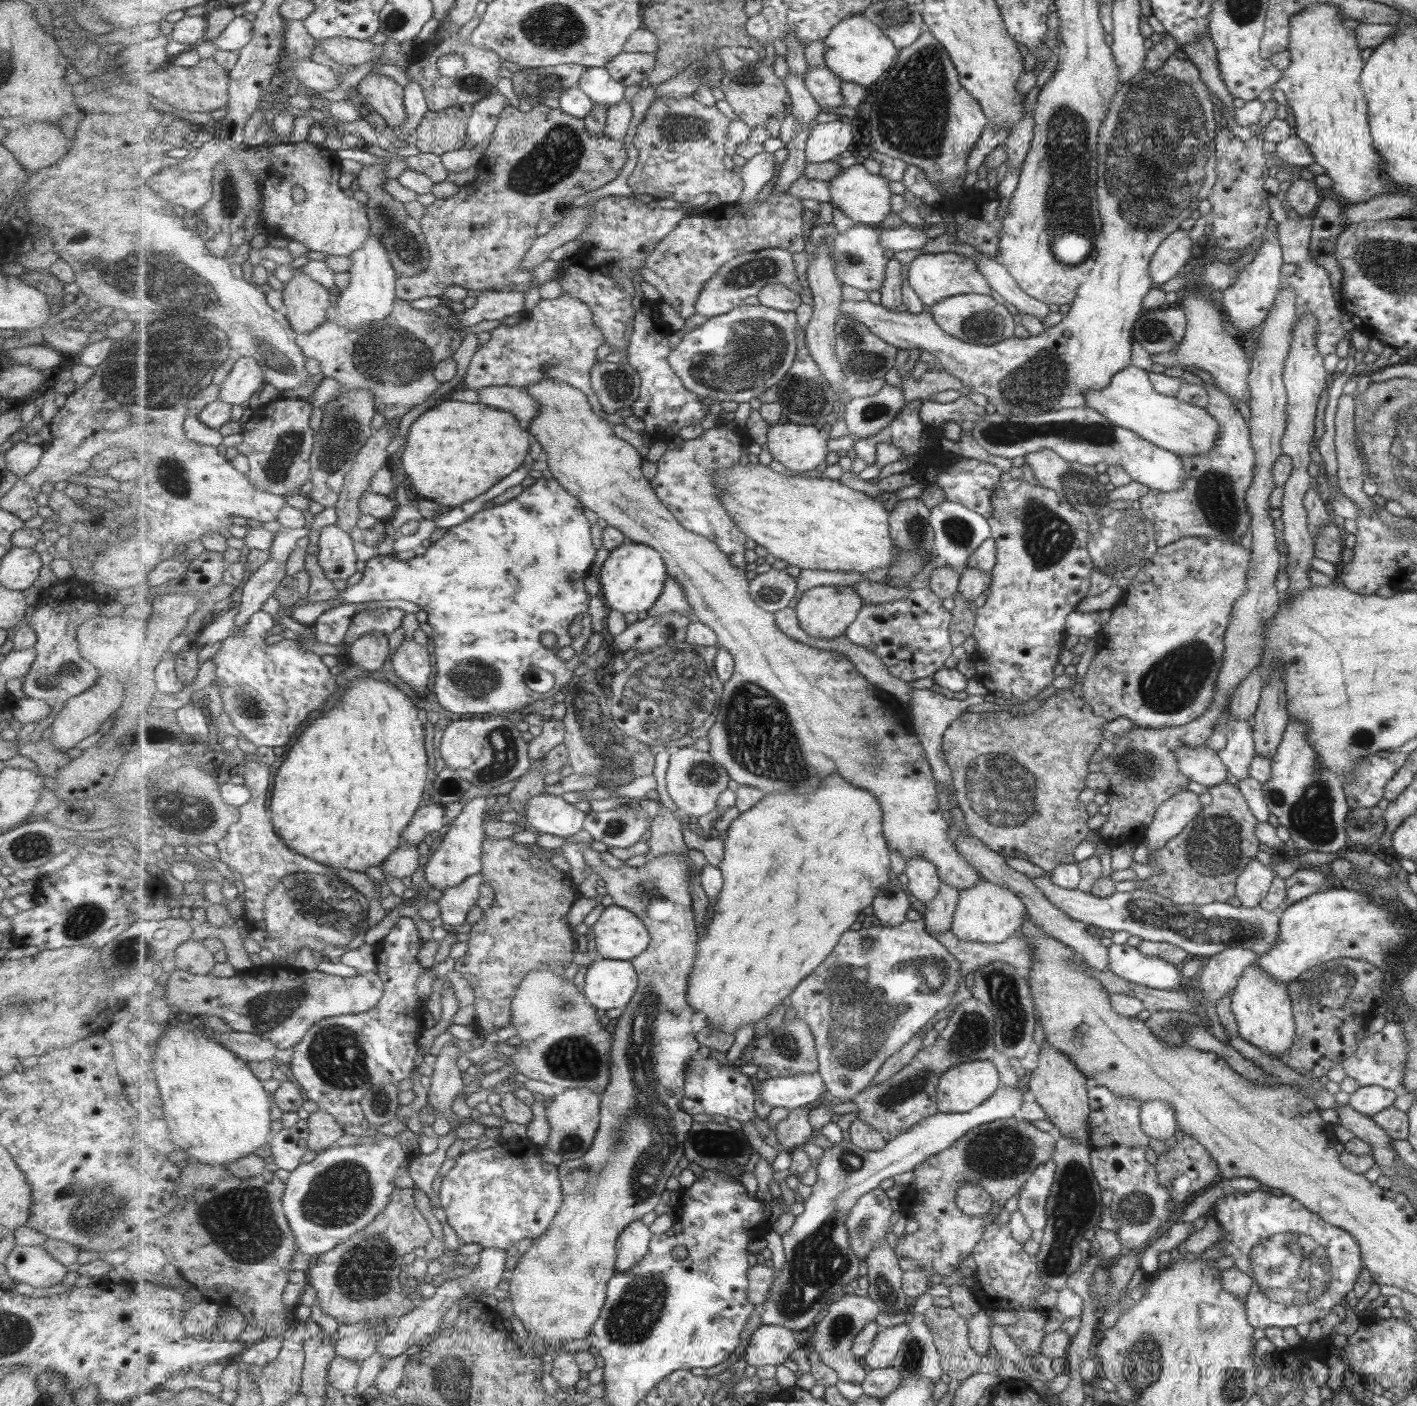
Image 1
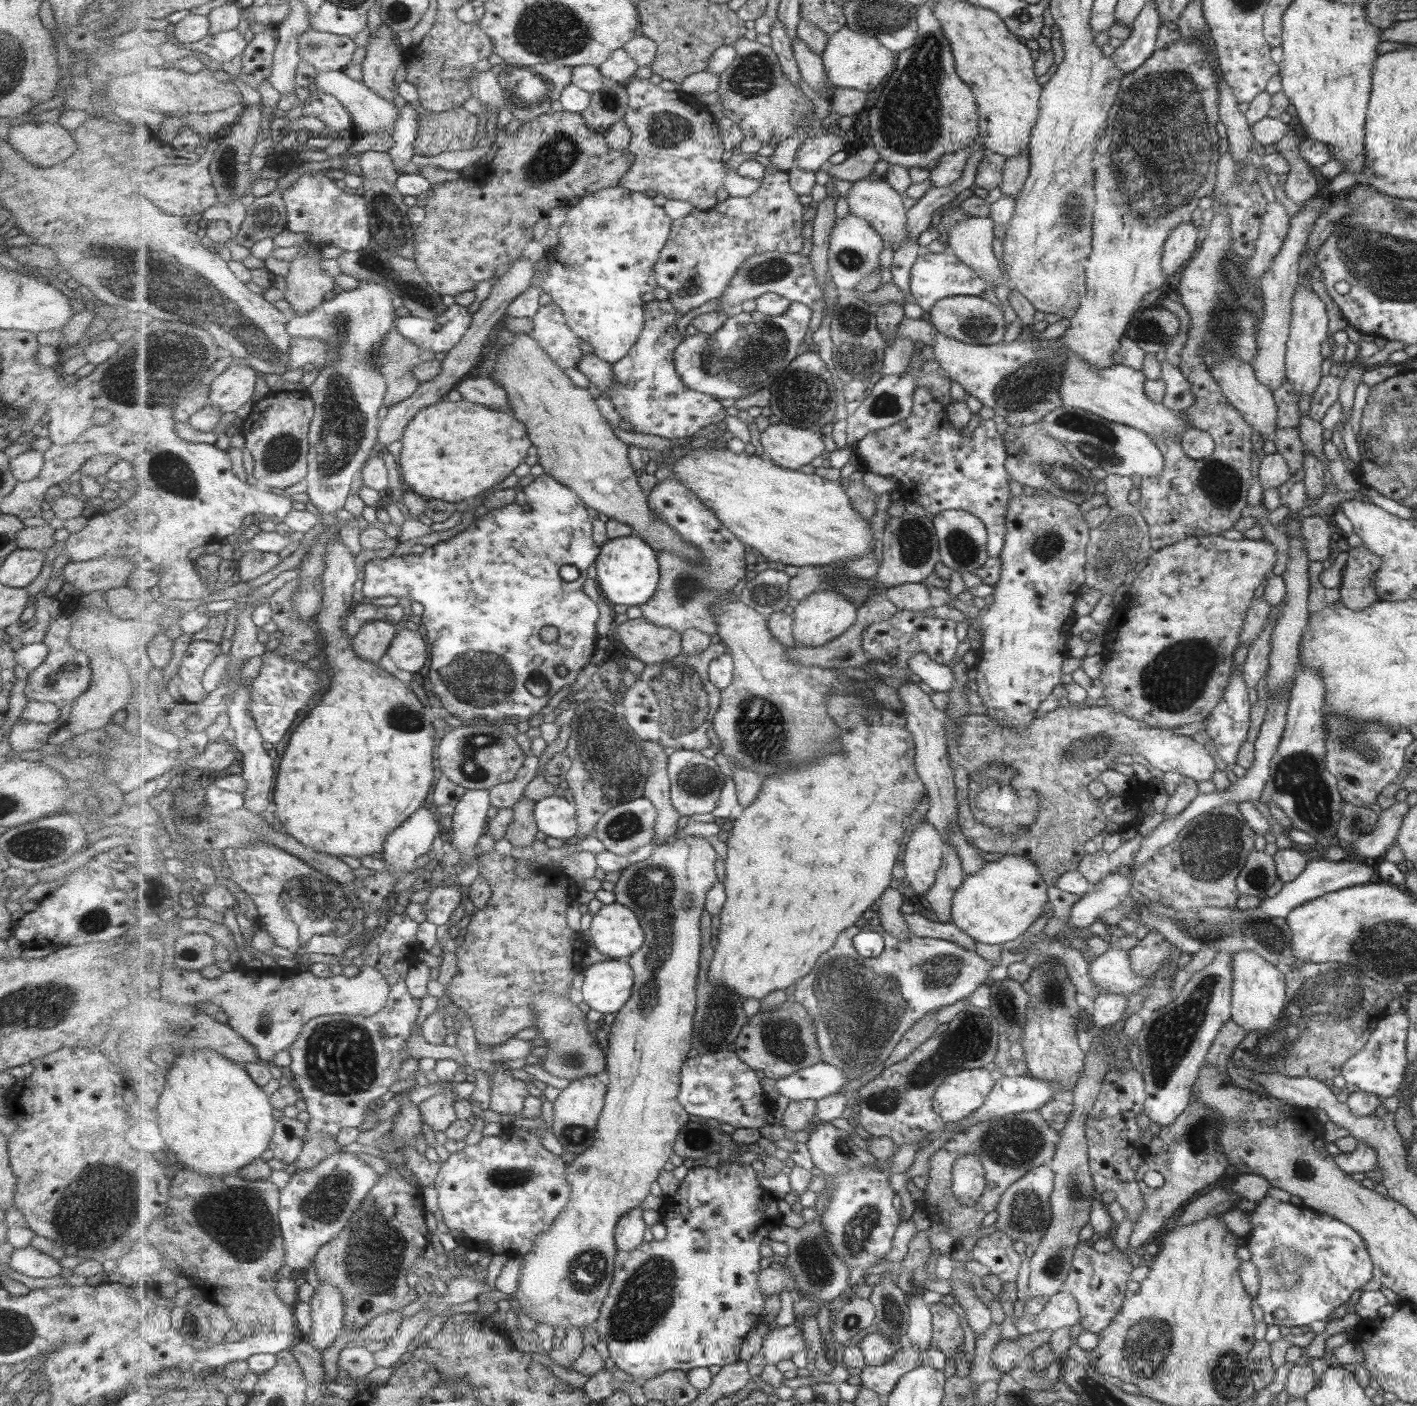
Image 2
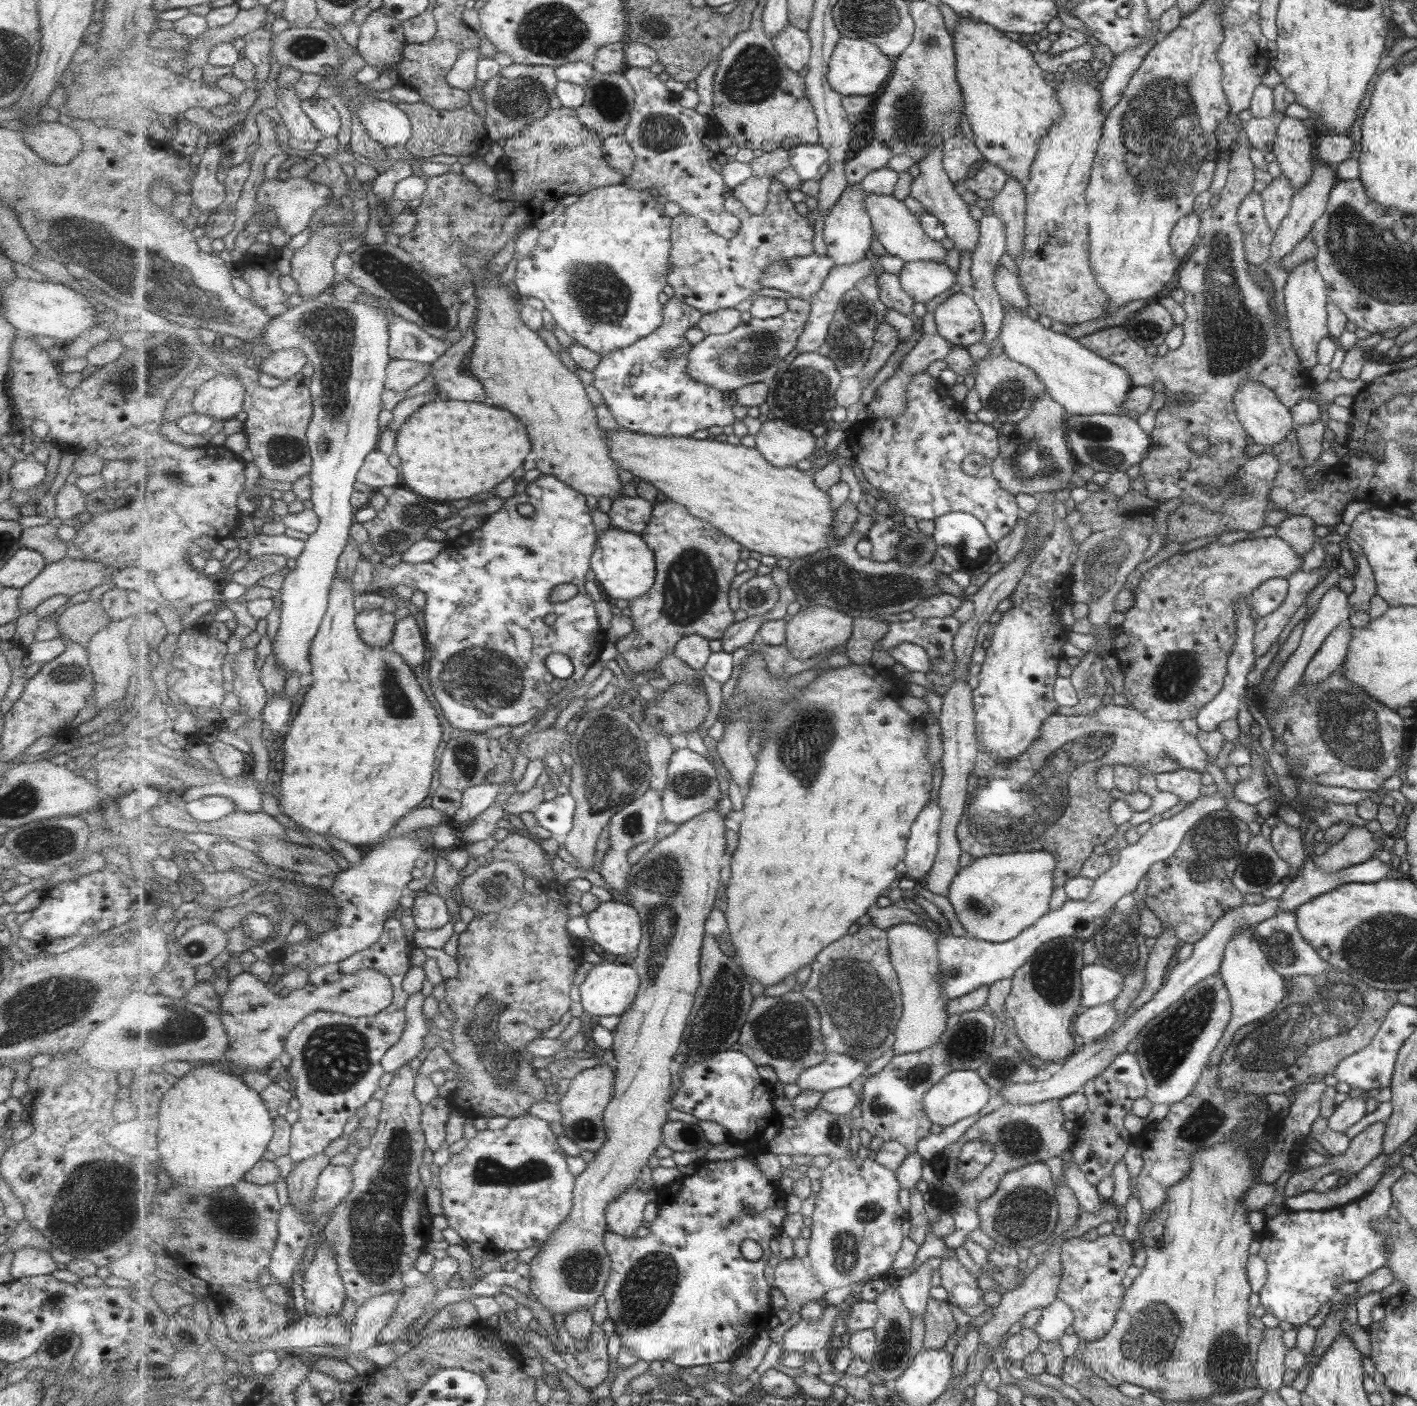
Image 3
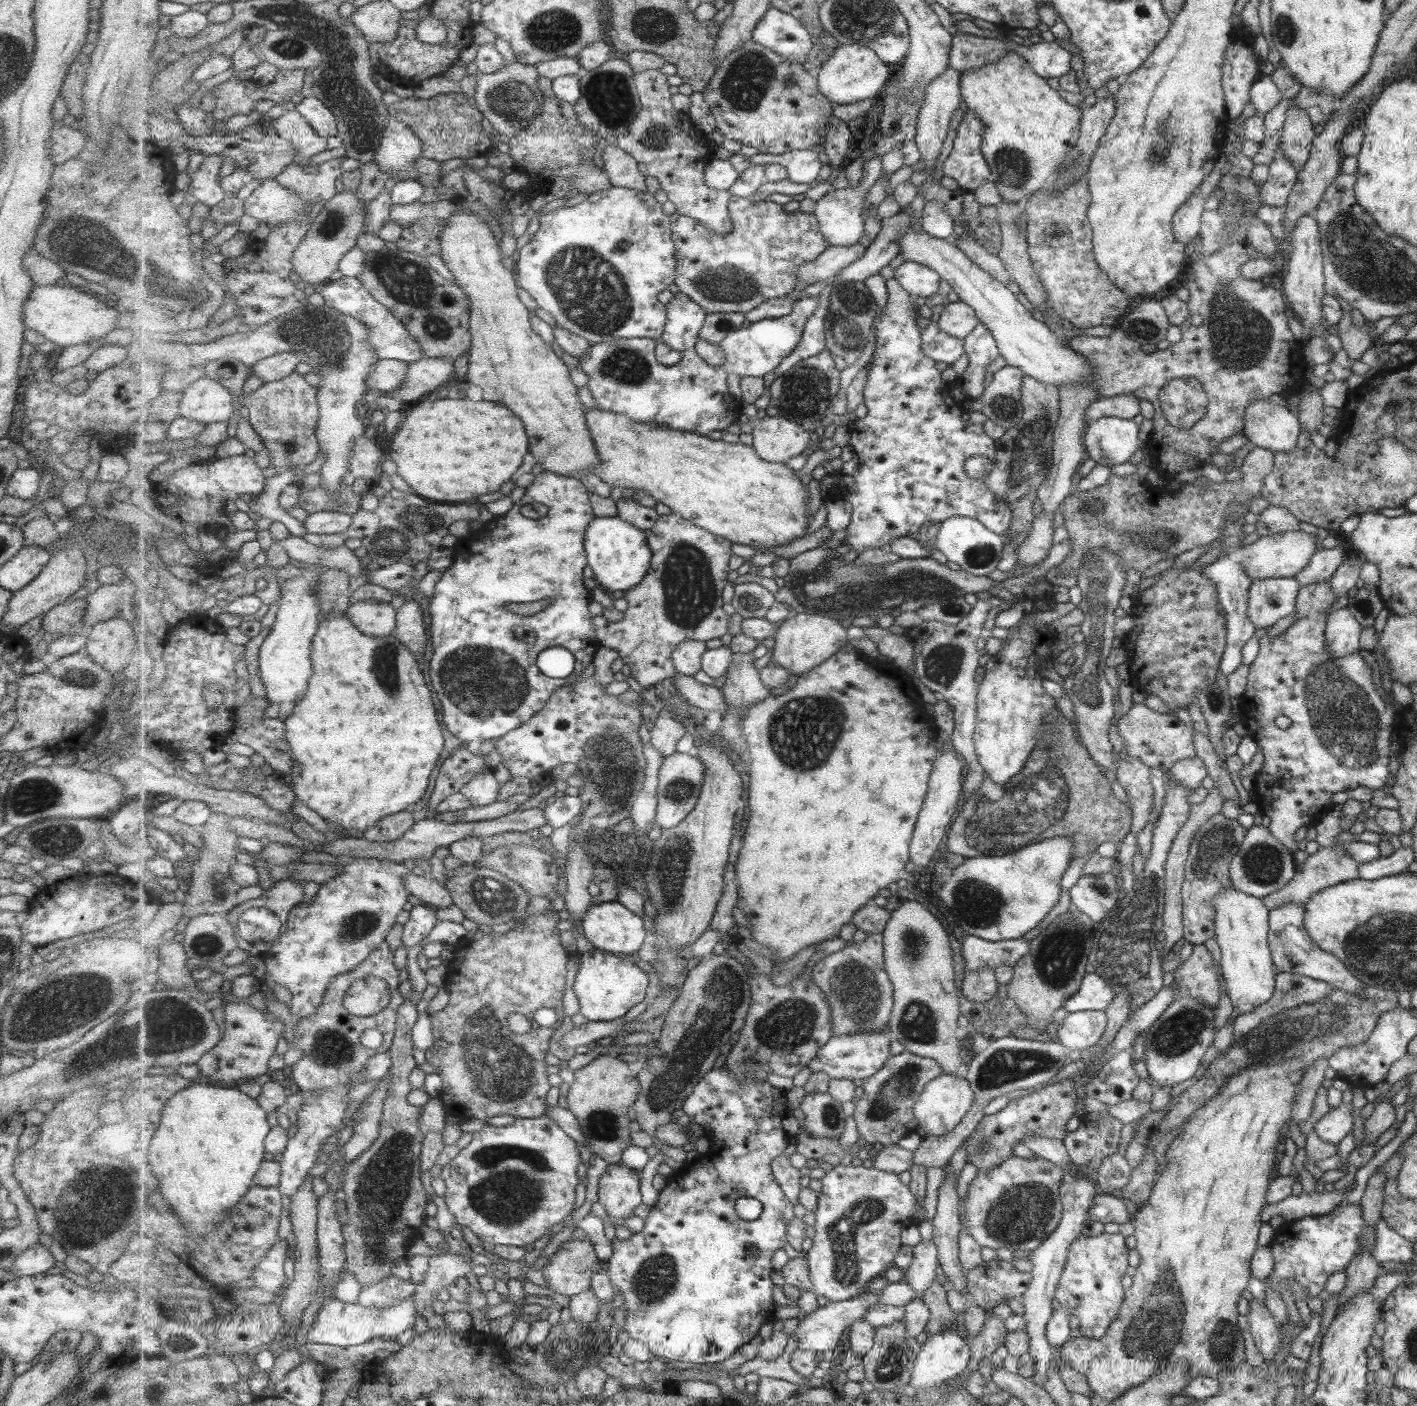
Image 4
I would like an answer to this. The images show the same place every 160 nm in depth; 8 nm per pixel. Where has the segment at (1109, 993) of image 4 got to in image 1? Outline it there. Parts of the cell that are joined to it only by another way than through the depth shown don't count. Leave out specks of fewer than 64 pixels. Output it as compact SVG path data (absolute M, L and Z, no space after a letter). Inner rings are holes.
M1126 943L1108 947L1109 971L1127 982L1154 990L1177 990L1181 974L1176 966L1156 957L1143 957Z

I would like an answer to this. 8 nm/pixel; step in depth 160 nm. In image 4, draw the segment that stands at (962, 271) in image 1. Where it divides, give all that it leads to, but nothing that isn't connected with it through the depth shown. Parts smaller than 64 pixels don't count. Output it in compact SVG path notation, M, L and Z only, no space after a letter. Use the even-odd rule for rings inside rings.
M905 261L896 268L896 279L908 290L913 298L931 297L939 292L941 275L919 262Z

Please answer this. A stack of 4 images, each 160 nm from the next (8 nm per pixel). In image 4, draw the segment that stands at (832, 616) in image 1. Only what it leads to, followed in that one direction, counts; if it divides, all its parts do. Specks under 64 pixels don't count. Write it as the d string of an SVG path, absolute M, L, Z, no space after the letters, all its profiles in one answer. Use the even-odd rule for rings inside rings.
M795 613L779 626L772 658L788 672L792 672L796 679L800 675L809 674L812 668L827 661L847 646L848 642L846 627L840 620L824 615Z

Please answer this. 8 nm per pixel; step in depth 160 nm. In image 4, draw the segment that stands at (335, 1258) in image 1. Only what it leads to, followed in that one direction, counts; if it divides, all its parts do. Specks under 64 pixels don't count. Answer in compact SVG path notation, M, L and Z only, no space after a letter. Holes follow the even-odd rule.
M406 998L404 1002L405 1004L399 1010L394 1043L386 1052L392 1060L392 1067L389 1072L392 1079L388 1098L385 1099L380 1137L367 1152L361 1155L359 1160L353 1162L351 1166L345 1167L345 1173L342 1177L346 1208L350 1216L343 1220L345 1250L348 1258L346 1264L357 1275L363 1288L393 1276L397 1261L407 1260L406 1248L416 1240L423 1238L420 1228L429 1223L425 1219L425 1213L430 1205L429 1198L427 1198L425 1186L421 1184L421 1155L426 1131L419 1124L420 1107L413 1106L408 1100L409 1094L413 1091L410 1077L413 1069L418 1066L415 1058L413 1058L413 1028L419 1020L420 1012L417 1008L418 1002L414 1001L413 998Z

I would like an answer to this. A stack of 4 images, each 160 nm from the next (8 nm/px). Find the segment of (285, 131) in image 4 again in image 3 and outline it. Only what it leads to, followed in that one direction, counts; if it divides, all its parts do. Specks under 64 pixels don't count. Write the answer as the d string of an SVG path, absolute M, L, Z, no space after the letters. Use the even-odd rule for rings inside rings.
M276 88L277 105L276 109L283 116L289 132L297 140L309 140L309 142L318 143L326 138L312 122L309 115L303 110L302 100L295 94L293 88Z

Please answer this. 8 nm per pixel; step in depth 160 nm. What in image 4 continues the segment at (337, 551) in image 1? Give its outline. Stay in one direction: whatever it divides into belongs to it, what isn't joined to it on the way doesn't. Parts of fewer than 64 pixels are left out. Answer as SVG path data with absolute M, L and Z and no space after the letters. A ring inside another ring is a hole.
M335 611L331 617L327 617L323 623L320 623L316 637L312 643L314 675L310 678L307 694L301 697L303 700L300 699L295 704L293 713L285 720L286 737L291 745L294 759L293 772L291 774L292 789L295 791L297 799L302 800L309 808L318 812L334 828L347 830L347 832L356 833L360 836L364 830L376 825L377 821L388 817L390 814L397 814L402 810L410 809L411 805L419 802L425 796L425 790L429 788L429 782L431 782L431 774L437 768L441 752L445 748L443 728L441 728L441 722L437 720L439 714L437 714L437 708L435 708L435 702L433 702L431 688L427 686L427 682L423 678L423 672L419 668L417 658L413 655L414 652L409 650L409 647L395 635L372 637L363 634L363 632L353 625L352 620L349 619L347 614ZM353 716L357 716L359 722L371 724L371 726L351 726L353 724Z

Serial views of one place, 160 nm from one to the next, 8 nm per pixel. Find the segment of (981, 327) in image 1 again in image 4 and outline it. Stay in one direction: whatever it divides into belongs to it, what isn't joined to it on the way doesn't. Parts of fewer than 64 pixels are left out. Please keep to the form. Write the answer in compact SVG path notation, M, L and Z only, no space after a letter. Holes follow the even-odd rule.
M945 302L938 320L941 332L958 339L964 339L979 324L975 311L967 303Z

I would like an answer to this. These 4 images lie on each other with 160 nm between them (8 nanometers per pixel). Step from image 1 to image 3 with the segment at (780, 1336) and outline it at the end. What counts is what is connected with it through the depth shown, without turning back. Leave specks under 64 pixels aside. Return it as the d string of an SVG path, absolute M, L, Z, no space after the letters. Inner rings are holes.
M826 1305L826 1309L819 1317L819 1320L800 1320L784 1333L782 1349L785 1353L815 1352L817 1348L825 1348L833 1336L835 1318L841 1314L836 1305Z

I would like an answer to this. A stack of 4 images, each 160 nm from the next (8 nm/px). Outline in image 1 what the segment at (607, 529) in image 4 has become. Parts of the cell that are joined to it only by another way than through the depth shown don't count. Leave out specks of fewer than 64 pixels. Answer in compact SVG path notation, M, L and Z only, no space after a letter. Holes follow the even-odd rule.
M631 542L609 552L598 576L600 594L610 609L623 614L648 613L662 596L668 577L668 566L659 551L651 546Z

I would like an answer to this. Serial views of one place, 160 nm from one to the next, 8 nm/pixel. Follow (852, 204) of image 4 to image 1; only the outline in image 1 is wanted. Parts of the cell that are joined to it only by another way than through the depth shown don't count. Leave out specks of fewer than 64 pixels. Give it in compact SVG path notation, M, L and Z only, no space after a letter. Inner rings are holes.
M854 223L846 231L834 235L834 259L836 276L843 285L859 289L861 292L880 290L886 279L888 259L884 246L881 246L880 228L863 223Z

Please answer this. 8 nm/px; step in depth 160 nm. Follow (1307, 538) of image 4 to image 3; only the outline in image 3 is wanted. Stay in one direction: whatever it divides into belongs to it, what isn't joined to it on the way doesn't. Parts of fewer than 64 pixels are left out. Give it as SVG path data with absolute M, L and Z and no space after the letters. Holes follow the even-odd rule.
M1269 536L1268 538L1256 538L1253 540L1246 539L1228 546L1219 546L1217 542L1213 542L1210 546L1204 546L1197 550L1175 553L1156 566L1146 570L1141 575L1139 584L1134 588L1133 606L1125 612L1125 620L1116 628L1114 638L1112 638L1114 643L1109 650L1110 654L1118 660L1119 668L1123 672L1125 689L1123 696L1129 701L1129 707L1140 711L1140 714L1144 715L1145 718L1158 721L1181 722L1185 719L1194 719L1196 714L1200 712L1200 708L1203 705L1207 705L1223 688L1224 676L1227 672L1228 654L1236 642L1237 602L1241 602L1241 600L1248 601L1248 598L1252 596L1252 590L1270 578L1287 579L1290 574L1299 571L1301 564L1301 556L1293 551L1288 543L1275 536Z

